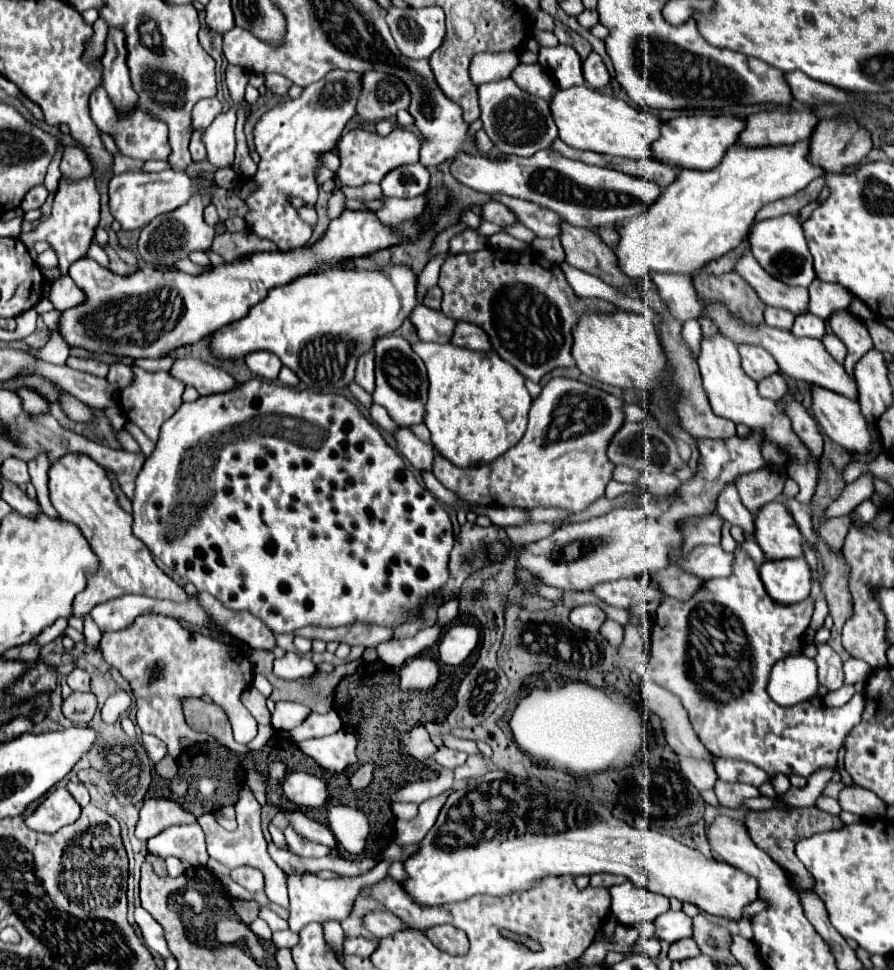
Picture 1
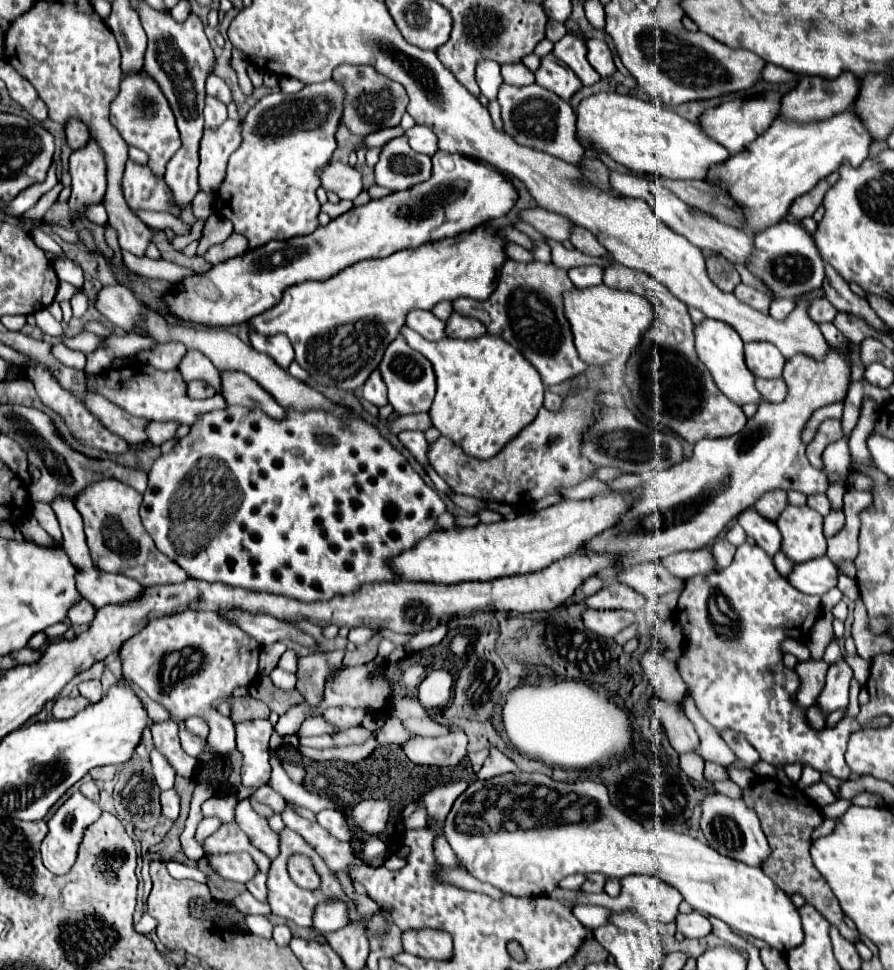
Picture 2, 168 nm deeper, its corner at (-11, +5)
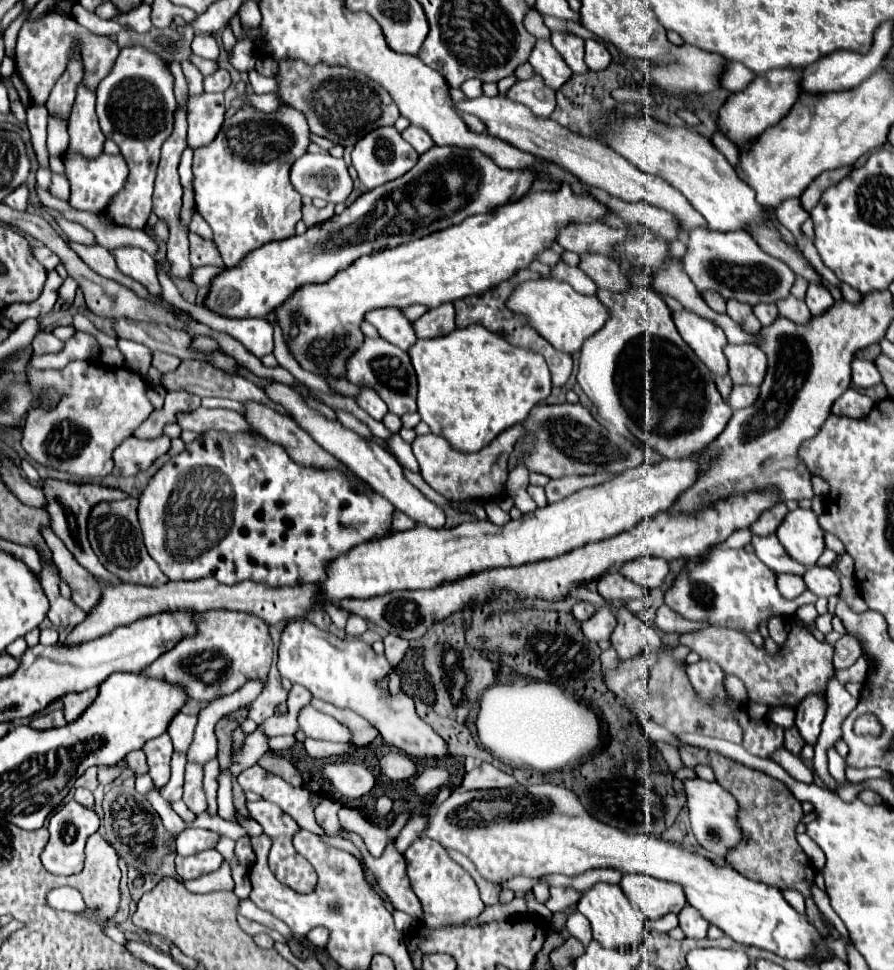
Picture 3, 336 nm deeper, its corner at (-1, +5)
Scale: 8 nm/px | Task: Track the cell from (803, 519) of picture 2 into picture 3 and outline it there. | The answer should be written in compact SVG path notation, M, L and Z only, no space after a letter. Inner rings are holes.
M797 508L789 512L777 528L777 538L787 554L805 566L815 566L825 550L823 530L811 510Z

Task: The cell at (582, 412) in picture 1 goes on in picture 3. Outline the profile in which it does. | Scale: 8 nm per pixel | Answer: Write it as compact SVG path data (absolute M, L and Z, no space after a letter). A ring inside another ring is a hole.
M523 424L513 426L511 430L505 430L499 434L489 446L481 448L479 452L465 454L455 450L443 436L427 434L417 436L413 442L413 454L419 462L419 474L423 480L441 496L447 500L465 500L465 498L477 498L477 500L493 500L505 494L505 482L507 482L507 458L515 446L515 442L521 438Z

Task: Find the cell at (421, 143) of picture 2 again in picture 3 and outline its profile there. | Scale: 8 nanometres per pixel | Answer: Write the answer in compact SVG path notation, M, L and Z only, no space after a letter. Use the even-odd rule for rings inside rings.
M409 126L407 130L401 132L401 136L403 136L419 154L427 152L427 150L433 146L431 136L429 136L423 128L419 128L419 126Z

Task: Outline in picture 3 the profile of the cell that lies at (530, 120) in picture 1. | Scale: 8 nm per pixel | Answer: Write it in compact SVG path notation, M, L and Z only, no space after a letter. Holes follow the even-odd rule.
M533 74L529 80L517 82L509 88L507 98L513 98L519 104L531 108L537 116L549 116L555 108L555 90L549 88L539 74Z

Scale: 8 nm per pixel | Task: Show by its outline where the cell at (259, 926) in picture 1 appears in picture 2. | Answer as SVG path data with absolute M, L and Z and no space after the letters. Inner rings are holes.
M247 916L247 928L257 934L257 936L263 936L263 938L271 938L271 922L265 918L265 916Z

